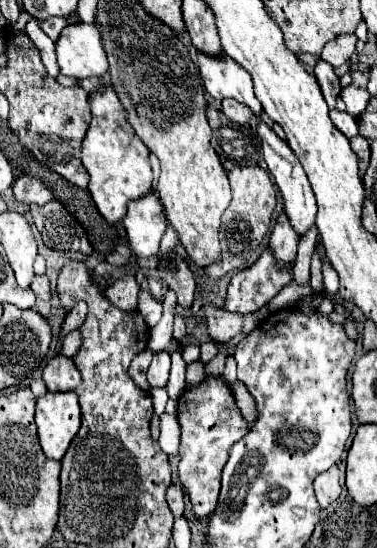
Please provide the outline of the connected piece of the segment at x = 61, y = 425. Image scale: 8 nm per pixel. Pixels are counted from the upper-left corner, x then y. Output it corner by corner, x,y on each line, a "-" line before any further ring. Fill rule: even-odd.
47,392
37,398
35,424
47,458
61,460
81,426
81,410
75,392

